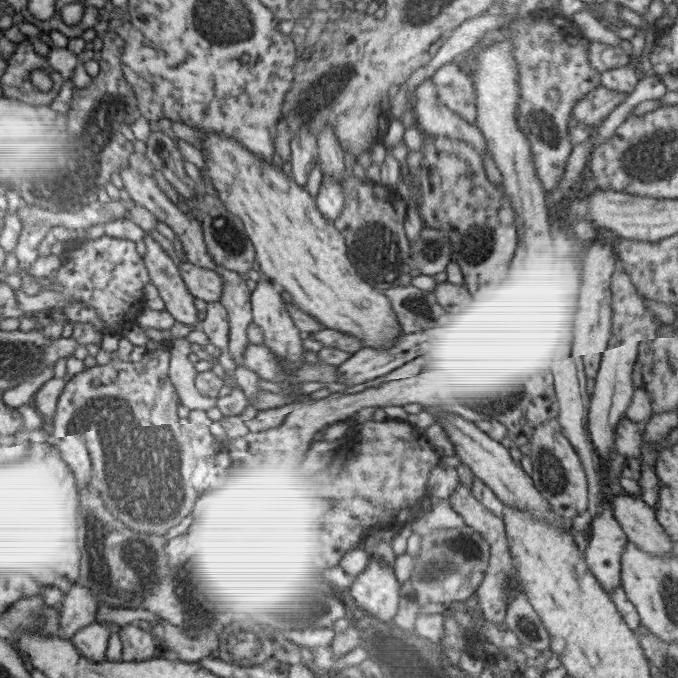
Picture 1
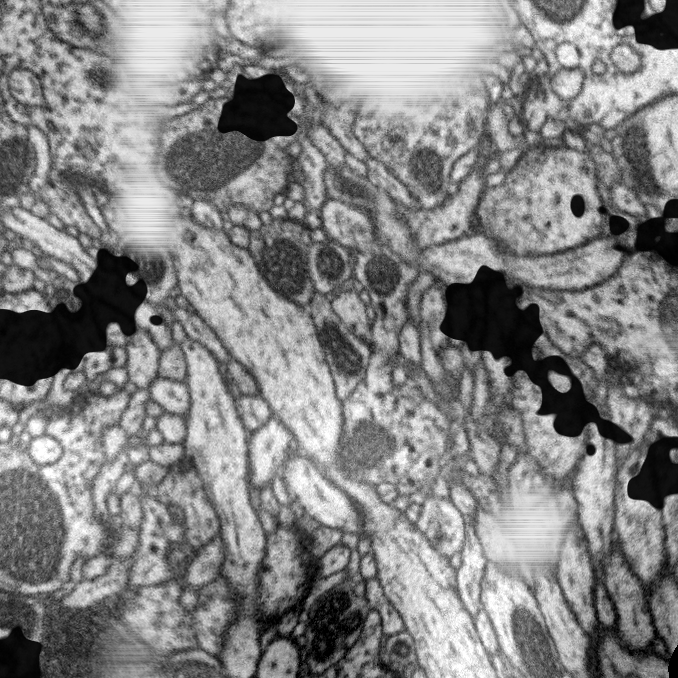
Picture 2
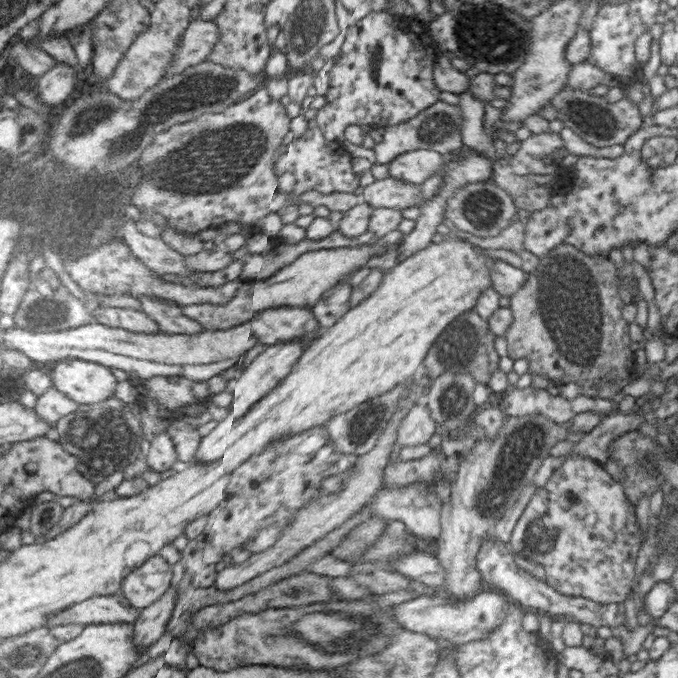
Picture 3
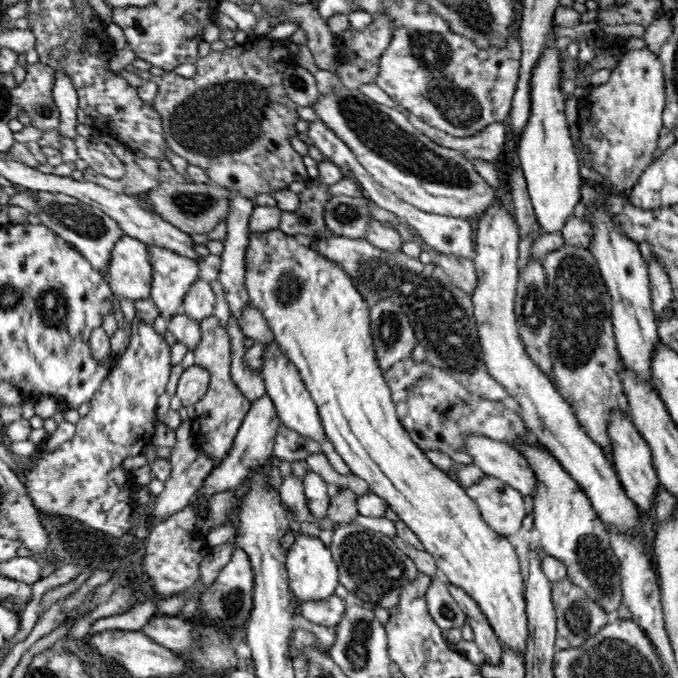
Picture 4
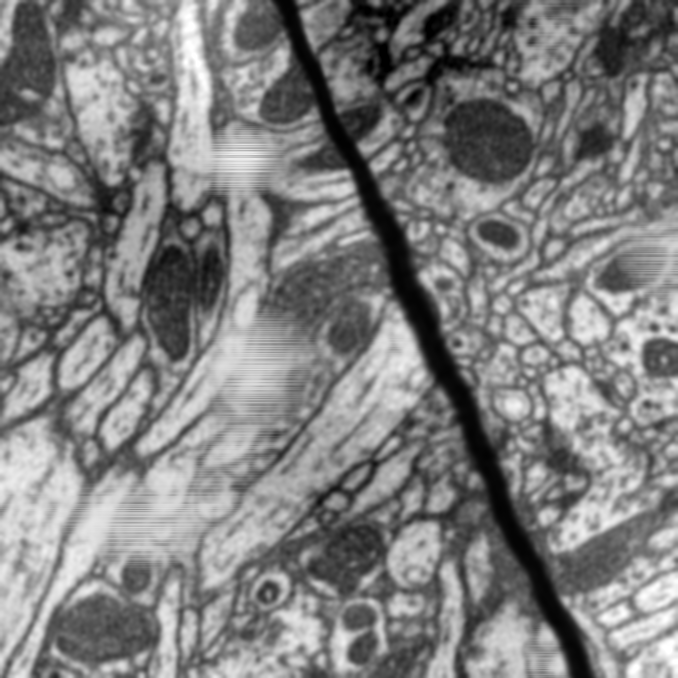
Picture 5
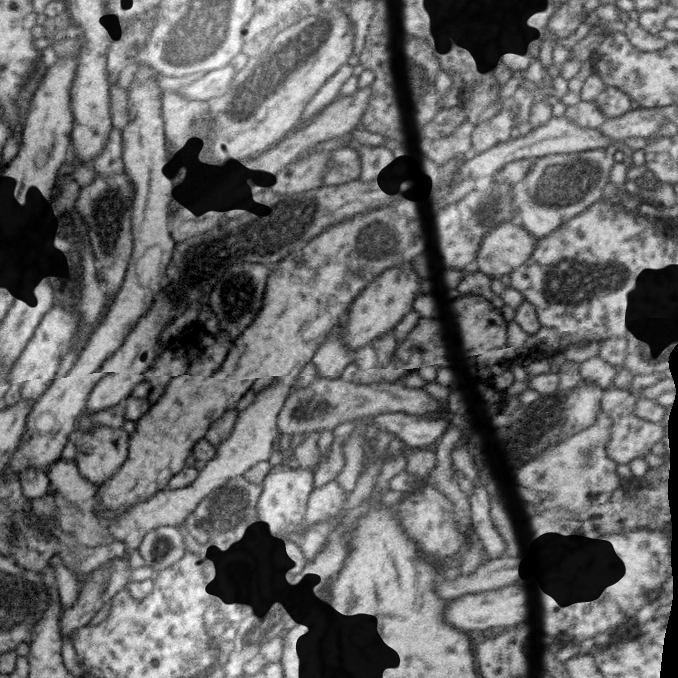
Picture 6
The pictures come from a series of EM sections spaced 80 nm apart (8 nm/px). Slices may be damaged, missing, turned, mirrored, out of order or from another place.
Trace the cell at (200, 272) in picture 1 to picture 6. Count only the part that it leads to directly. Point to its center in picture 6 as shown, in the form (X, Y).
(504, 247)

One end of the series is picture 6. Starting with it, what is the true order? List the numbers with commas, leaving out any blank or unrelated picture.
6, 5, 4, 3, 2, 1

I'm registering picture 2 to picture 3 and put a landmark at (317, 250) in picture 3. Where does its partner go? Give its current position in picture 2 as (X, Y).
(189, 430)

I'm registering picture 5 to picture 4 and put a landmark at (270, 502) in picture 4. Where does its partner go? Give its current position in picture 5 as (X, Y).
(464, 491)

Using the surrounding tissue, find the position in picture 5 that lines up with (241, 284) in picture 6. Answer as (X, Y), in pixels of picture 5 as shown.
(350, 320)

